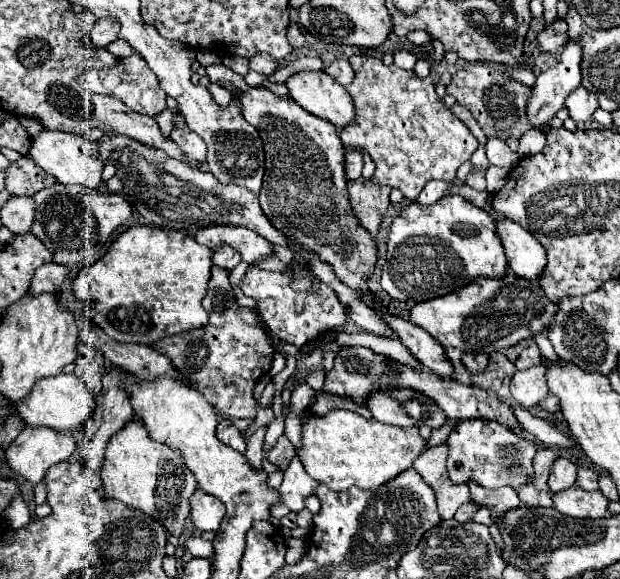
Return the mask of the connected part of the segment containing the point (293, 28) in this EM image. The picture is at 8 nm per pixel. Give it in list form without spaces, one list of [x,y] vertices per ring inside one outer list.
[[[291,24],[291,26],[289,26],[289,34],[287,34],[287,38],[289,38],[289,42],[291,42],[293,48],[301,48],[301,46],[305,46],[305,34],[301,32],[301,28],[299,28],[297,24]]]

